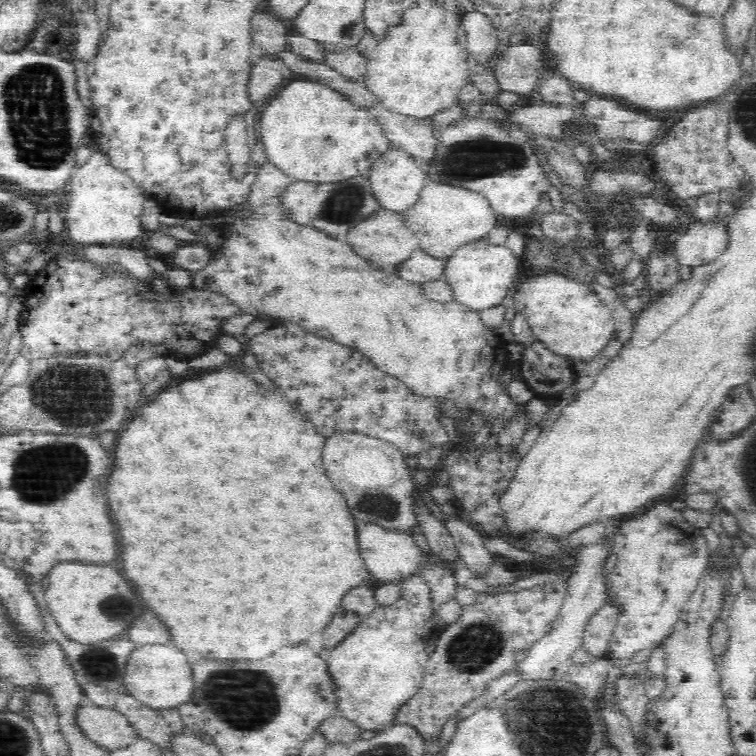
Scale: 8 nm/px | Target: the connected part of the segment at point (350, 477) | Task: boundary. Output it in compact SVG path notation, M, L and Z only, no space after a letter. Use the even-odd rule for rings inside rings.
M330 436L326 440L322 452L324 468L328 478L332 480L334 488L346 496L348 504L356 504L364 496L388 496L396 502L398 516L402 516L402 530L411 533L412 528L419 524L414 506L416 495L413 495L415 482L412 470L406 465L405 455L390 441L366 436ZM406 492L408 492L408 508L406 506Z

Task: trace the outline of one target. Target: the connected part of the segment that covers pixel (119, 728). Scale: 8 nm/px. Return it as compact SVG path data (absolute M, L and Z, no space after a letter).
M94 703L78 709L77 726L86 737L109 752L134 740L135 729L120 712Z

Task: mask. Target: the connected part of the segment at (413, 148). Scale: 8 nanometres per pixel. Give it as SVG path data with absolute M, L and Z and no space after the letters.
M382 112L382 116L378 116L378 126L386 140L396 144L396 148L408 152L418 161L433 162L438 136L428 120Z

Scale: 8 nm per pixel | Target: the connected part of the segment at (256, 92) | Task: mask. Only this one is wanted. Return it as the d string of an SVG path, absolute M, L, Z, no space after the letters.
M275 55L252 62L248 92L254 102L266 100L282 82L290 80L294 73Z

